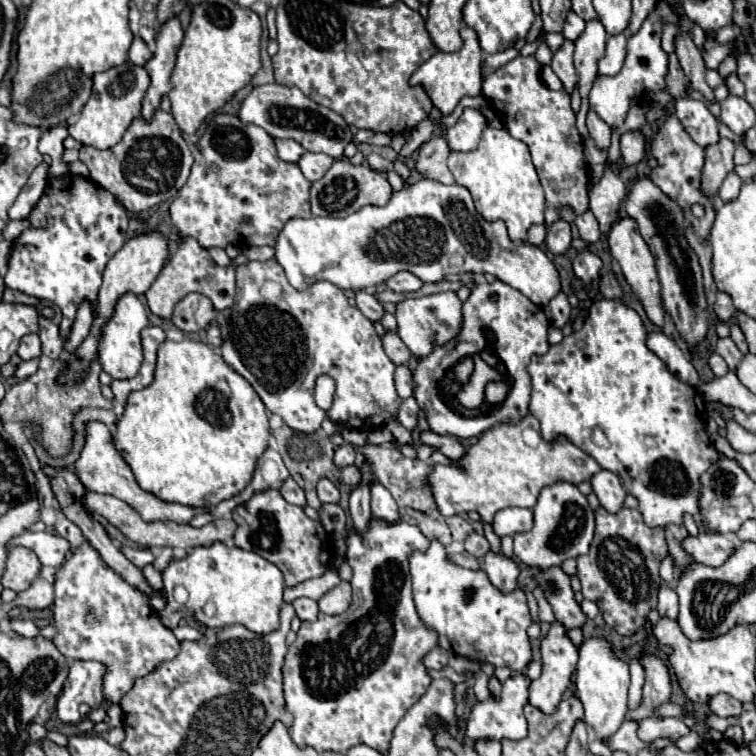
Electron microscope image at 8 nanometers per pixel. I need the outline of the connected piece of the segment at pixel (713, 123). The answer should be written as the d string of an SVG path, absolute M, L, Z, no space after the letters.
M678 99L674 113L678 117L678 121L682 123L684 131L700 145L700 147L708 147L714 145L720 135L718 135L718 121L714 119L714 115L708 111L708 107L702 101L694 101L694 99Z

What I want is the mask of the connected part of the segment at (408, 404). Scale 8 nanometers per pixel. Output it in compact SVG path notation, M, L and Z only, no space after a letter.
M410 397L410 399L404 399L404 401L402 401L398 419L400 419L400 423L402 423L408 431L416 431L416 429L418 429L418 413L420 413L420 407L418 407L416 399Z

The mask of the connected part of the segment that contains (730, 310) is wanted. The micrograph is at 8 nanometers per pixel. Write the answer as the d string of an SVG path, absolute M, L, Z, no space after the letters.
M716 291L716 303L714 303L714 313L718 317L718 321L732 321L736 317L736 309L732 305L732 299L726 293Z

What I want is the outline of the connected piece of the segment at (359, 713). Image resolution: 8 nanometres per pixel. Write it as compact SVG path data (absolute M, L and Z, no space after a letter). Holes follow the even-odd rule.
M372 519L366 535L358 535L350 529L346 541L346 561L354 571L350 581L354 593L352 609L334 617L320 613L314 623L304 621L296 633L296 641L288 647L284 661L284 699L286 709L294 715L290 737L298 747L314 747L318 753L346 753L350 747L364 743L384 755L388 753L394 727L426 693L428 681L432 681L426 673L422 657L438 645L438 637L436 631L428 629L418 617L412 601L412 583L408 577L408 553L416 549L428 549L428 539L420 533L420 529L404 521L398 521L396 525L384 525L384 521ZM366 623L372 623L370 639L374 645L362 645L356 653L352 653L348 645L352 643L350 635L354 629Z

